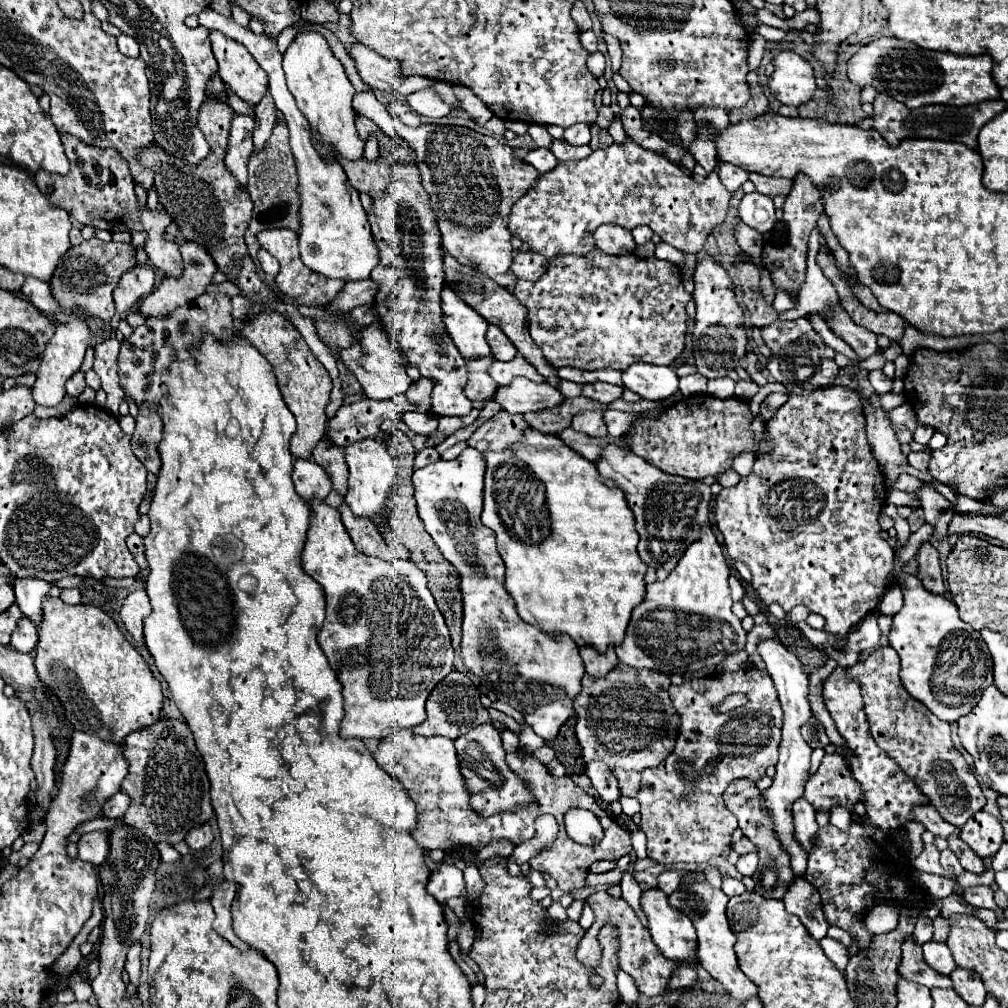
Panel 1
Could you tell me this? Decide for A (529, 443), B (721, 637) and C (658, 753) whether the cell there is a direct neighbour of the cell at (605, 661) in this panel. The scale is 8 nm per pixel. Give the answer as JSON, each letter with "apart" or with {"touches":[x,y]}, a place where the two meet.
{"A":{"touches":[596,649]},"B":{"touches":[615,653]},"C":{"touches":[606,673]}}

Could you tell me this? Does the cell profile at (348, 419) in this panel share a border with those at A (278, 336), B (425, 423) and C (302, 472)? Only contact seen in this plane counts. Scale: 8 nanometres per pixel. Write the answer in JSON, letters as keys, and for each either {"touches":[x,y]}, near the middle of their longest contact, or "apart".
{"A":{"touches":[325,430]},"B":{"touches":[407,412]},"C":"apart"}

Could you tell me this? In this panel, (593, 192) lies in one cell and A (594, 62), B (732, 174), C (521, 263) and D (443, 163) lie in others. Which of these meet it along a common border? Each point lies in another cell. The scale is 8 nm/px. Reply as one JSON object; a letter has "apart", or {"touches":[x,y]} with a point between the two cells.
{"A":"apart","B":{"touches":[726,188]},"C":{"touches":[540,255]},"D":{"touches":[515,202]}}

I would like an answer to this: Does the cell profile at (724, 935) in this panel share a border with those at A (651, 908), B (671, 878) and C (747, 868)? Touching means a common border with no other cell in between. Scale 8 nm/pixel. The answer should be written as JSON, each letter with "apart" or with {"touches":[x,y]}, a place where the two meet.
{"A":{"touches":[691,923]},"B":{"touches":[676,887]},"C":"apart"}

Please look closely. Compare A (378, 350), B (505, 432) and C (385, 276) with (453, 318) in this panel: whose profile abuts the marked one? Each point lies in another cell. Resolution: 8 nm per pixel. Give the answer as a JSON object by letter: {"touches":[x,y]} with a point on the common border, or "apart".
{"A":"apart","B":"apart","C":{"touches":[444,325]}}

